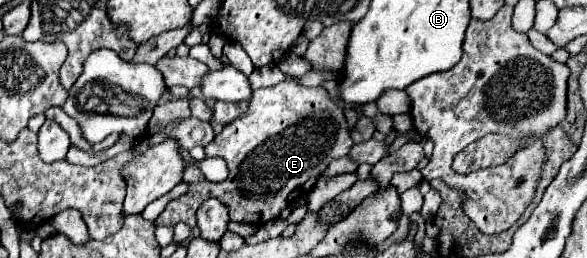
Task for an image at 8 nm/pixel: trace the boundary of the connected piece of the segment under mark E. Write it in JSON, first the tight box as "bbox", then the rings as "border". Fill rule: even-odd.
{"bbox":[154,78,352,228],"border":[[[288,78],[276,86],[270,88],[258,88],[254,90],[250,98],[250,108],[244,118],[238,118],[236,122],[228,124],[210,146],[206,146],[206,156],[220,156],[228,164],[228,178],[222,182],[210,182],[204,178],[200,168],[194,162],[186,164],[184,180],[190,182],[190,188],[180,198],[168,202],[164,212],[154,220],[156,226],[174,226],[178,222],[188,224],[190,228],[196,226],[196,210],[198,206],[208,198],[218,198],[230,208],[230,220],[244,220],[254,226],[262,226],[262,222],[270,222],[278,218],[280,208],[284,208],[290,202],[296,202],[302,198],[302,192],[310,192],[320,174],[328,168],[332,160],[344,158],[352,146],[352,140],[348,140],[348,122],[340,106],[334,104],[334,100],[328,96],[324,88],[306,88],[298,82],[298,78]]]}

